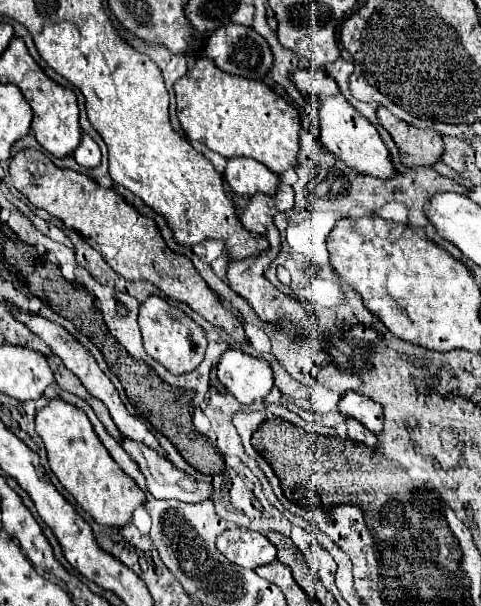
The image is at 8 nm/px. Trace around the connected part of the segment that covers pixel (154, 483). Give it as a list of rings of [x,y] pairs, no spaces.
[[[122,436],[120,446],[130,454],[130,458],[138,464],[142,474],[146,476],[148,492],[154,498],[172,498],[180,502],[202,502],[210,498],[212,486],[206,482],[198,482],[190,478],[186,472],[174,468],[166,458],[148,450],[142,442]]]

